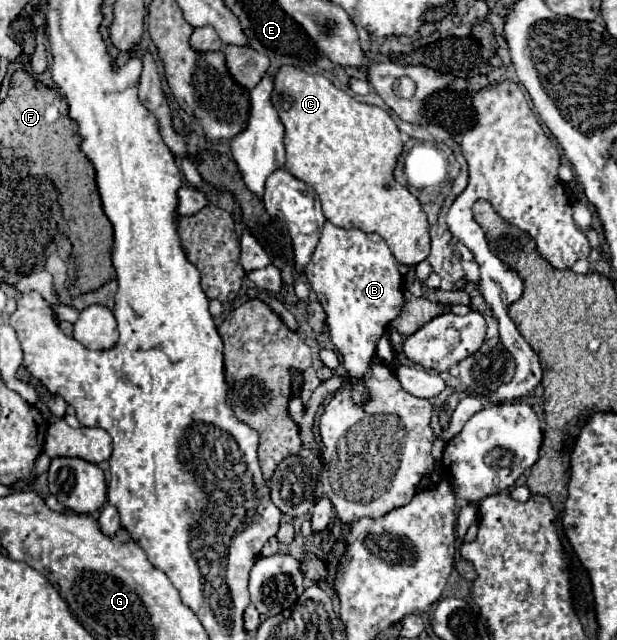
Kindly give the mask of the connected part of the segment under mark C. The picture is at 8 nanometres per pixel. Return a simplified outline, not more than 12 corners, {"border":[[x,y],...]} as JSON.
{"border":[[277,69],[285,169],[325,217],[379,233],[399,263],[431,247],[393,177],[393,117],[327,77]]}

